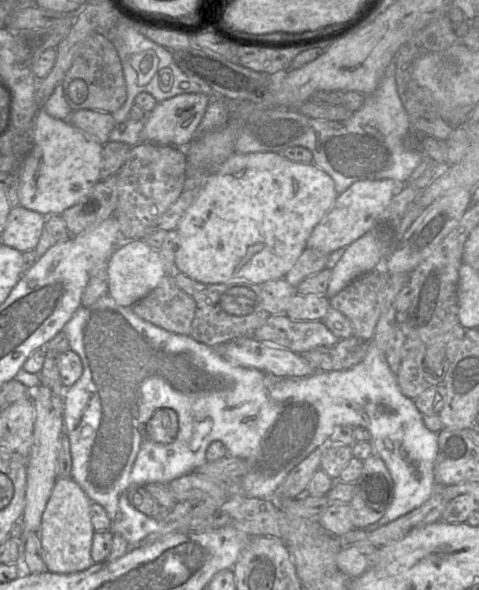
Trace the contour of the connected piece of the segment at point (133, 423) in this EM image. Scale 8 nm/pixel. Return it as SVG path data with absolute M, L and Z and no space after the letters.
M110 295L98 299L91 306L81 305L65 324L62 332L68 338L69 348L78 354L83 364L83 372L80 378L64 392L64 431L70 441L72 458L71 478L81 487L87 497L93 503L101 505L110 519L109 531L112 534L121 535L128 542L129 547L140 547L138 545L137 533L147 532L148 525L140 519L144 514L136 510L129 503L126 491L131 486L144 486L148 483L168 484L170 481L194 472L206 461L205 453L210 443L220 441L227 449L227 456L240 458L249 465L248 472L239 480L240 488L244 496L249 498L270 499L274 498L275 492L288 473L314 450L325 447L329 443L329 437L337 426L361 426L366 428L371 435L371 444L377 454L385 463L394 483L393 499L381 519L368 527L367 531L374 531L420 507L437 490L434 467L438 453L438 434L428 430L422 419L422 414L414 404L414 400L404 396L398 386L396 375L391 371L383 353L372 341L365 358L357 365L338 371L319 371L311 376L303 378L283 378L262 372L254 368L245 368L234 365L224 359L216 348L210 347L194 340L190 335L175 334L162 329L137 316L132 307L118 305Z

